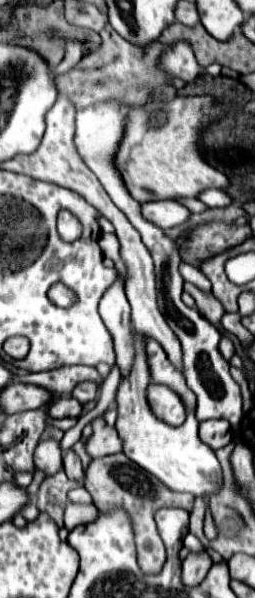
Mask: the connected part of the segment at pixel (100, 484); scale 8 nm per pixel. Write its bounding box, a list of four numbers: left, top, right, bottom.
[85,453,195,573]

